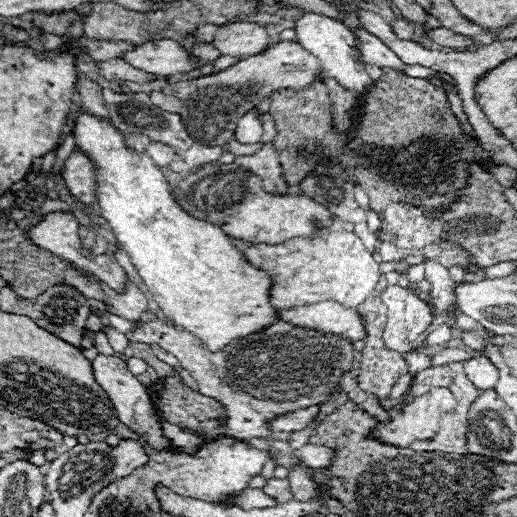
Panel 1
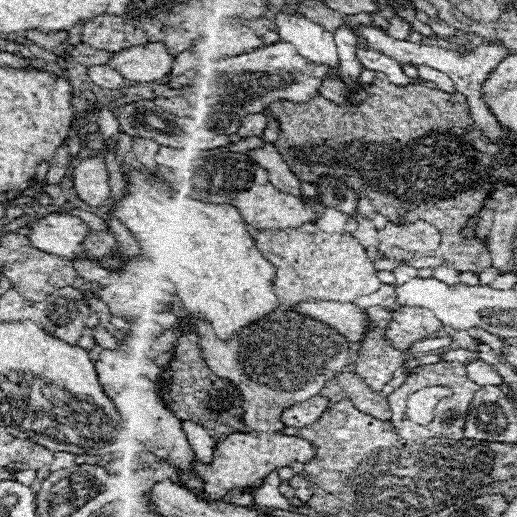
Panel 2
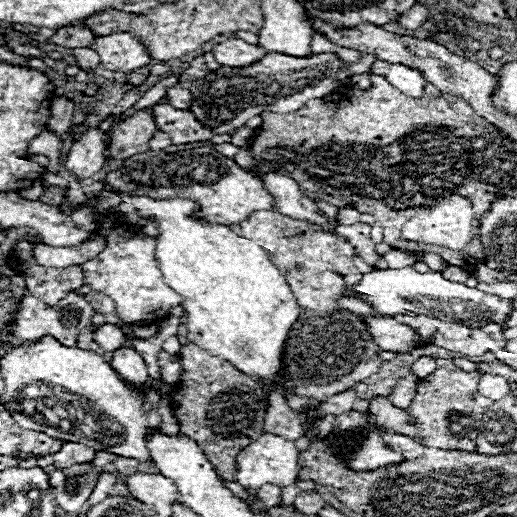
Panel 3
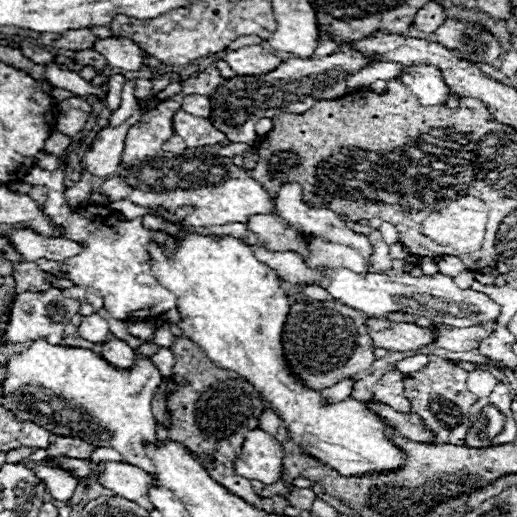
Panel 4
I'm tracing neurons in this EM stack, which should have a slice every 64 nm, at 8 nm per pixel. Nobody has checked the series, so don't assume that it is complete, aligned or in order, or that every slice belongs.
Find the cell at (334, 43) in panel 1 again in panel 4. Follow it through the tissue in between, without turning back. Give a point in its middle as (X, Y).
(298, 33)

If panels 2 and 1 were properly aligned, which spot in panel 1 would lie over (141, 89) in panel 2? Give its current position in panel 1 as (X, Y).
(140, 85)

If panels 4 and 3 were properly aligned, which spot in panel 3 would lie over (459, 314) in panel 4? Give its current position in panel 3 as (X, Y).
(448, 310)

